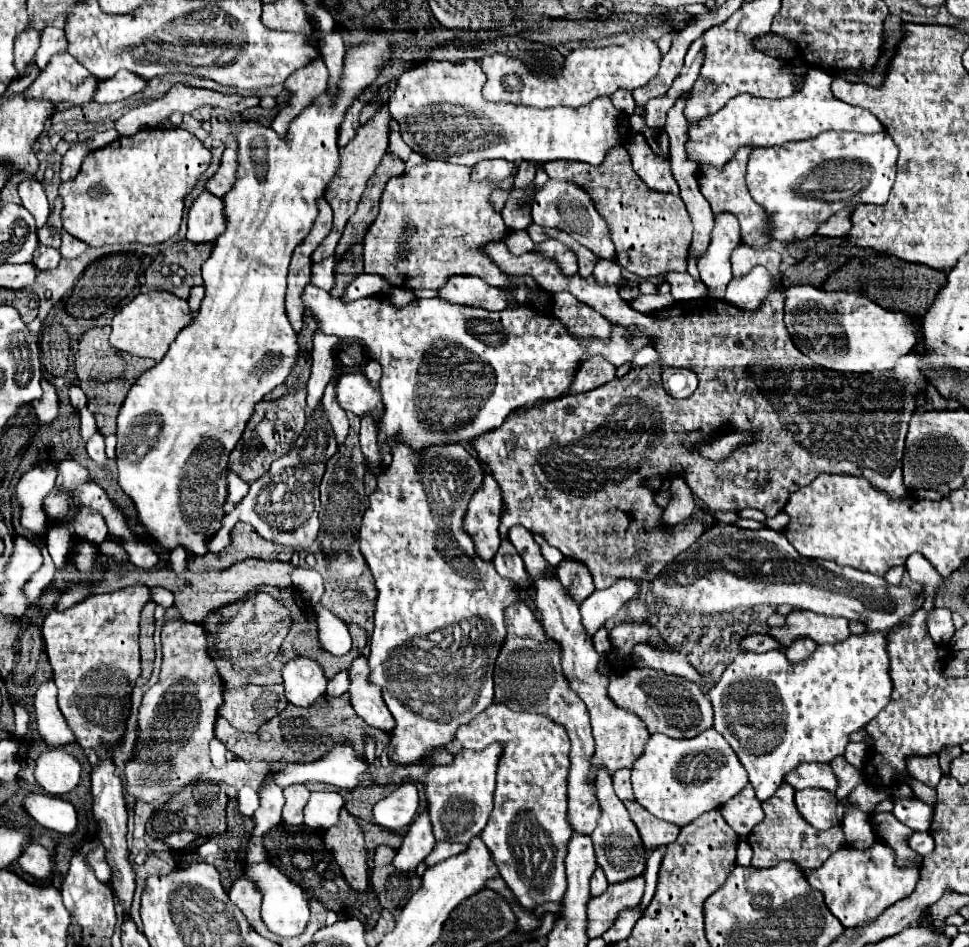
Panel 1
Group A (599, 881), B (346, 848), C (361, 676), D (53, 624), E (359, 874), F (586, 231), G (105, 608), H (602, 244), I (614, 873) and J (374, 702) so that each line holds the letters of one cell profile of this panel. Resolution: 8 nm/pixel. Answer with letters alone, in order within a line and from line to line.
A
B E
C J
D G
F H
I

